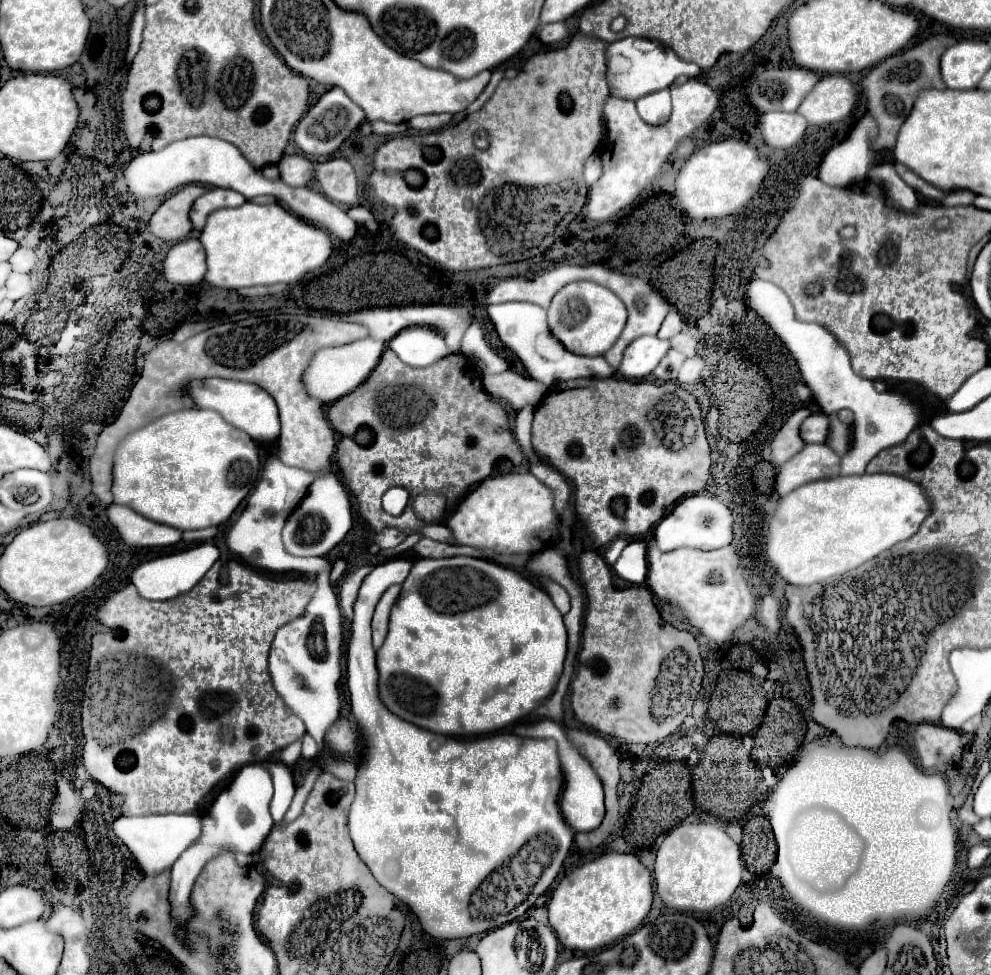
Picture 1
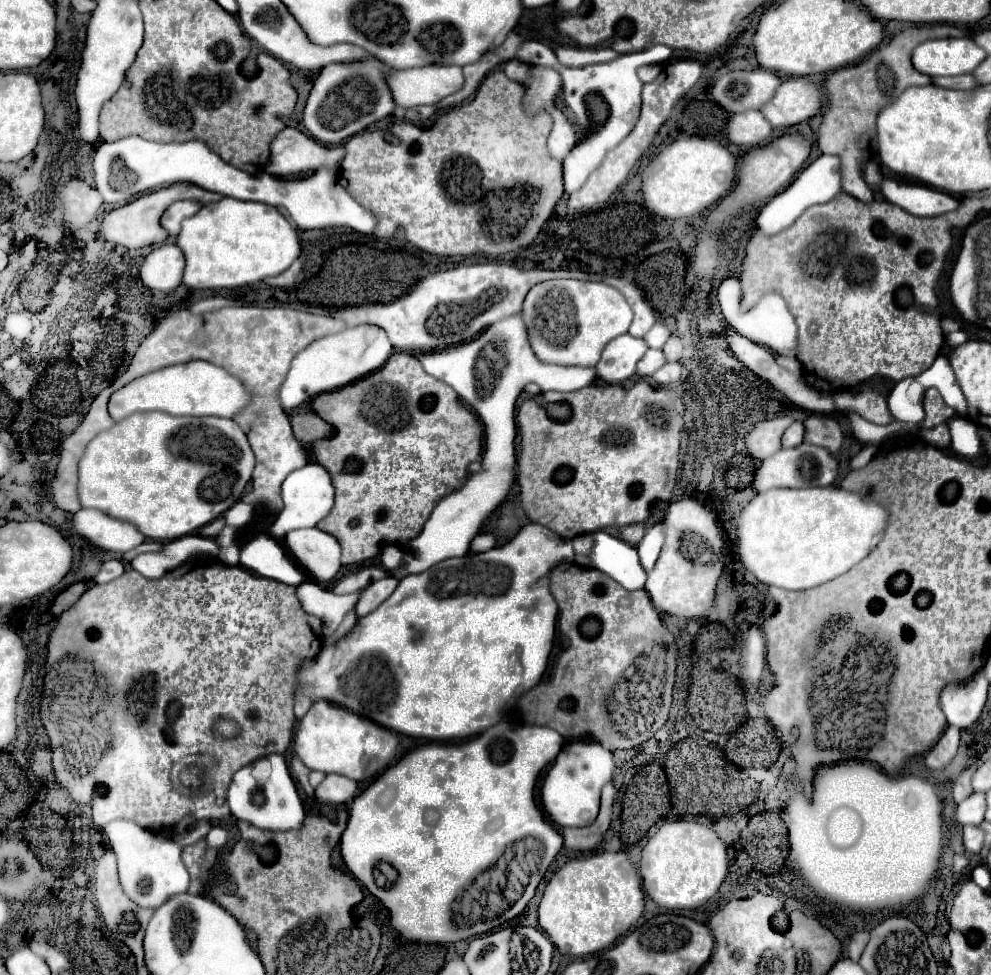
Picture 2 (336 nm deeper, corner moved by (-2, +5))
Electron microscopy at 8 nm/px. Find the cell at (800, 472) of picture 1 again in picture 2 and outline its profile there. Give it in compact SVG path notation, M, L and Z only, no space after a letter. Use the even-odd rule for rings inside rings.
M802 443L794 449L780 449L776 455L760 463L754 479L756 491L768 491L772 487L812 487L812 485L832 485L838 475L836 457L818 445Z

